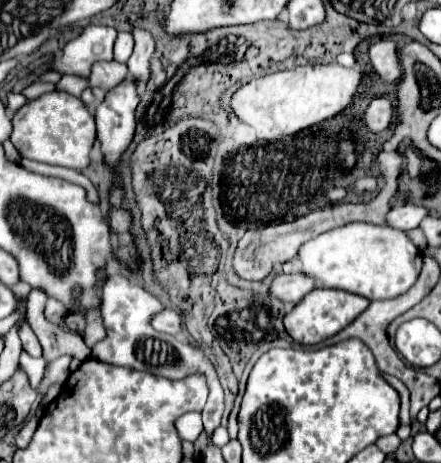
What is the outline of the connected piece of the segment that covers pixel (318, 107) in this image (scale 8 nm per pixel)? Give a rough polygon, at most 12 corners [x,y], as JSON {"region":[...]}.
{"region":[[339,63],[249,81],[231,107],[277,141],[341,115],[363,73]]}

